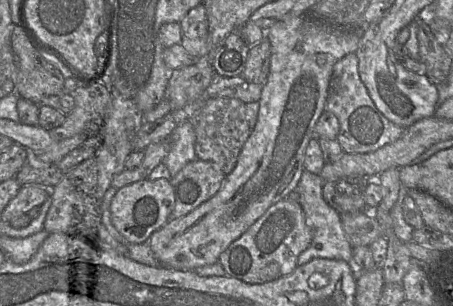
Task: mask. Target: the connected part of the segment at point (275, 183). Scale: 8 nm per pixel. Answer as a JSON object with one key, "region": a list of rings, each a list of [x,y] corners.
{"region":[[[300,16],[288,20],[279,21],[272,25],[269,29],[264,30],[265,37],[270,41],[271,45],[271,59],[270,71],[265,83],[263,84],[261,97],[258,102],[259,113],[257,123],[252,129],[248,140],[245,142],[240,152],[234,170],[225,177],[225,180],[220,190],[212,198],[199,205],[196,209],[194,209],[186,216],[175,220],[170,220],[164,227],[155,231],[151,235],[151,237],[148,240],[148,243],[160,266],[173,270],[194,271],[197,268],[217,263],[219,261],[221,253],[225,251],[233,241],[235,241],[243,233],[245,233],[272,205],[292,195],[305,169],[304,157],[306,148],[310,140],[313,137],[315,137],[315,125],[326,108],[326,100],[328,96],[333,66],[338,60],[343,58],[345,55],[354,53],[357,50],[361,40],[362,31],[364,29],[365,26],[361,30],[344,30],[333,27],[325,22],[316,20],[310,16]]]}

